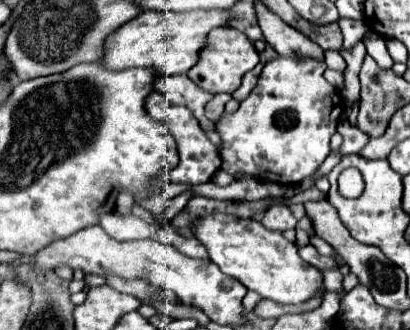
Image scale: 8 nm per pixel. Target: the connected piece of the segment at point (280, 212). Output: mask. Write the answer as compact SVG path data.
M272 205L260 219L264 223L264 227L274 229L274 231L286 231L286 229L294 229L298 219L292 215L292 211L286 205Z

